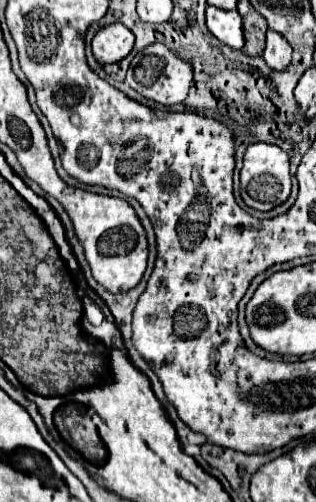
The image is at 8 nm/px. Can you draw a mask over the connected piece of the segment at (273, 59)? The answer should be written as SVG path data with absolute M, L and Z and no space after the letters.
M271 28L267 30L267 46L265 46L263 58L273 70L283 70L291 62L291 46L289 46L289 42L279 32L275 32Z

